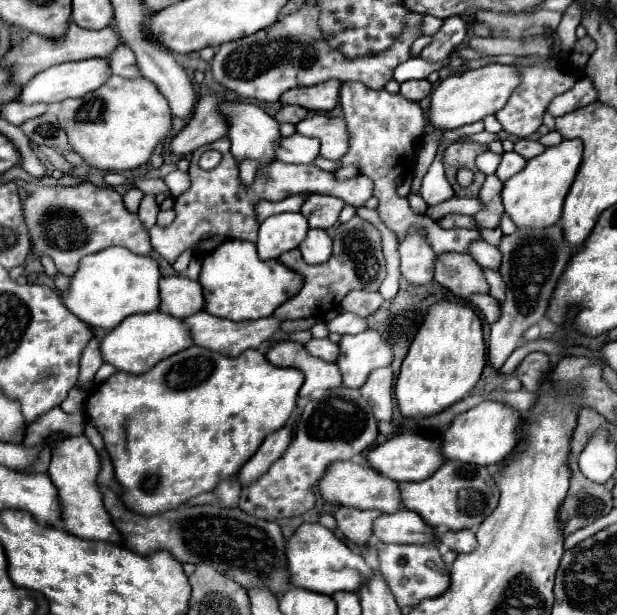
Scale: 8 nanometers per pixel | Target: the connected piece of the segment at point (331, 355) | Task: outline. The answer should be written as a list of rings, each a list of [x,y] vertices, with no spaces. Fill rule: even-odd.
[[[312,338],[308,344],[306,344],[308,352],[312,356],[318,356],[326,362],[332,362],[336,364],[336,354],[338,354],[338,344],[332,344],[328,338],[326,340],[318,340],[318,338]]]

